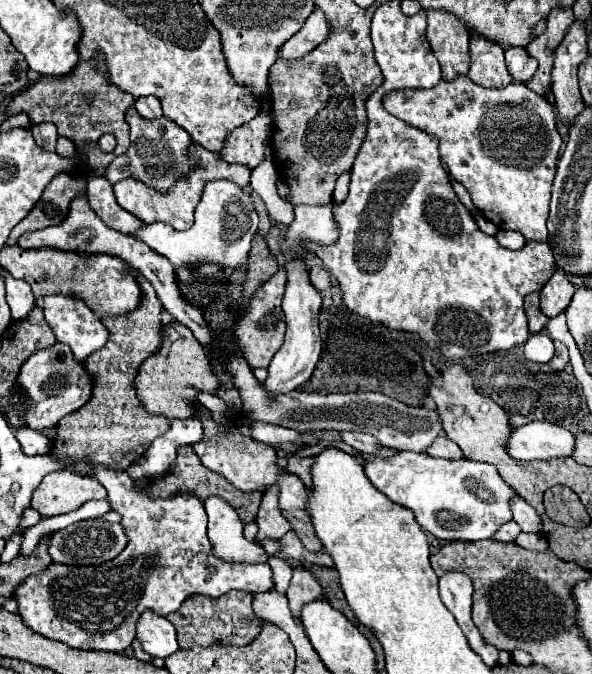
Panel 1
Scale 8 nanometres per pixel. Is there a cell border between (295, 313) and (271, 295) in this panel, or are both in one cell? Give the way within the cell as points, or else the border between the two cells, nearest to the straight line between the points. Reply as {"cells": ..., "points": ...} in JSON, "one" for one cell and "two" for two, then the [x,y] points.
{"cells":"two","points":[[267,369],[276,352],[282,347],[286,333],[286,321],[284,311],[282,310],[282,298],[286,287],[286,271],[283,268]]}

